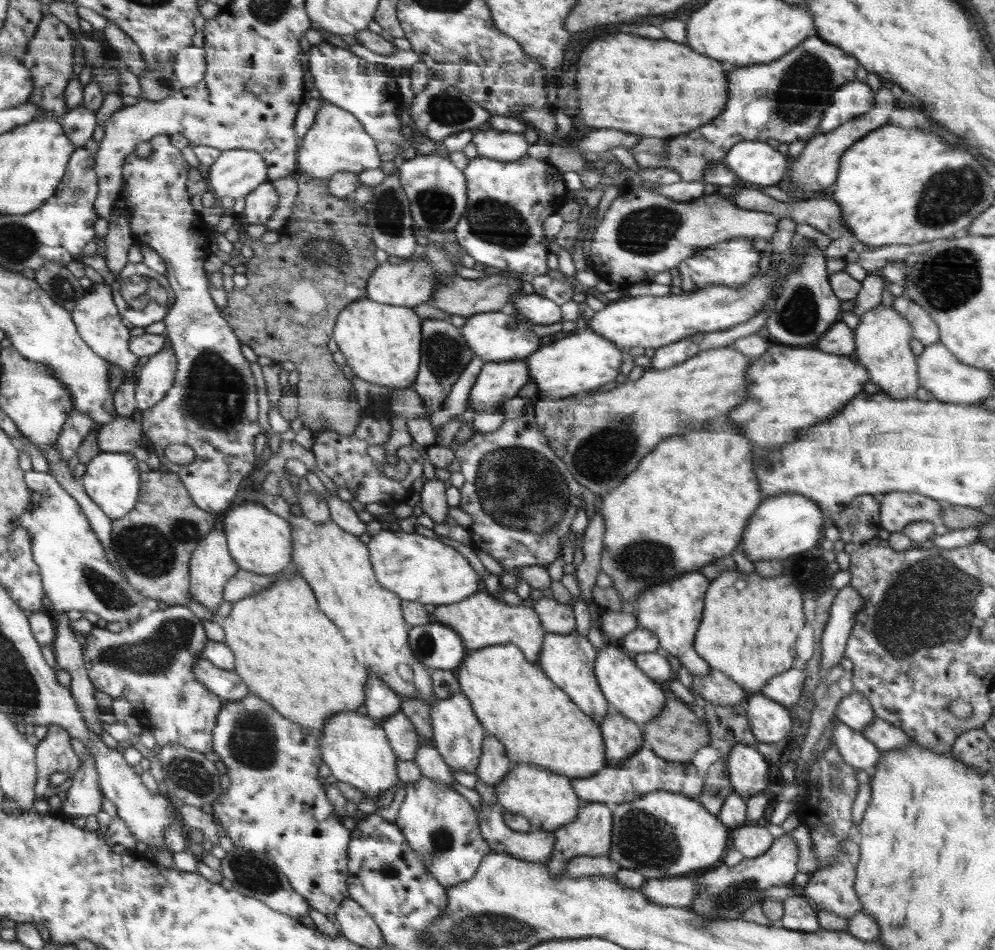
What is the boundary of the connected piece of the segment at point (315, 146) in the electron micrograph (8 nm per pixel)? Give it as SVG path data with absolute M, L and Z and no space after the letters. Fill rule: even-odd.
M322 101L322 107L316 113L315 122L301 139L301 152L297 156L297 173L329 179L341 171L358 174L381 166L380 154L376 149L376 138L365 131L364 125L357 116L332 103Z

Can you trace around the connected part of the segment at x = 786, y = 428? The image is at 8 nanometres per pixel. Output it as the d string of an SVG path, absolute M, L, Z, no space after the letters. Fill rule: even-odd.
M770 343L766 352L753 359L746 369L747 399L728 411L723 418L741 426L754 445L768 449L781 447L797 439L805 428L831 419L854 396L864 391L862 385L868 381L869 372L856 356Z

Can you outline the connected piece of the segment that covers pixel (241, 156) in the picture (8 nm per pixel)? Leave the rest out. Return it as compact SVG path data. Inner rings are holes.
M244 148L221 152L206 174L209 190L218 198L245 197L269 181L269 164L262 154Z

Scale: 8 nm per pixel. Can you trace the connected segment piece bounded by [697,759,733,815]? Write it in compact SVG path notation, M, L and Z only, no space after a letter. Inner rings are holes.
M722 759L716 760L708 767L703 777L703 789L697 799L708 812L717 815L726 797L733 792L728 778L727 763Z

